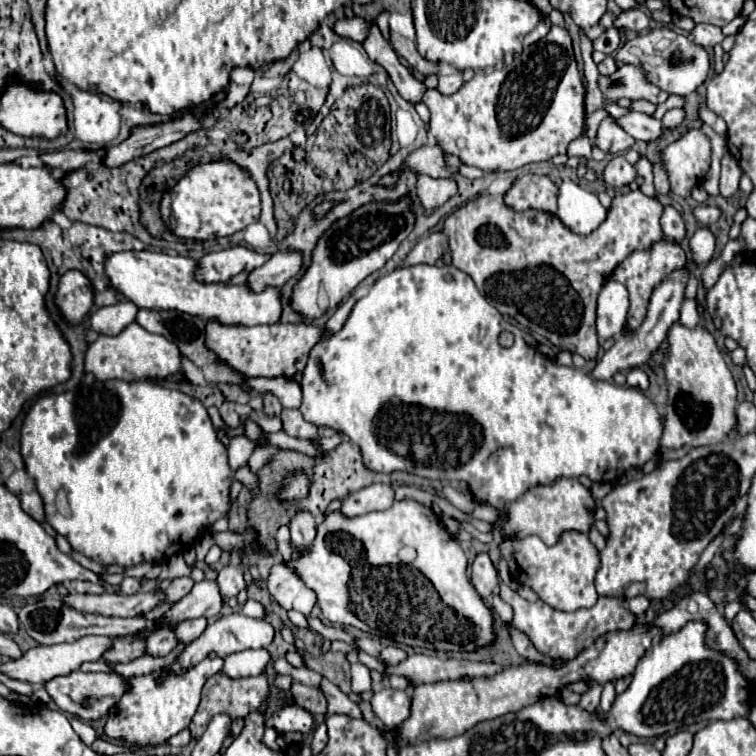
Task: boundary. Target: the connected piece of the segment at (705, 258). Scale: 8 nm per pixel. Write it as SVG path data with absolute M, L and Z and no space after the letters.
M698 229L690 239L690 249L694 255L694 263L708 263L714 255L714 235L708 229Z

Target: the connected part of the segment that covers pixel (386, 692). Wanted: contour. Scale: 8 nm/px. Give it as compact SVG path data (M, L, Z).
M386 685L374 693L372 709L386 729L394 729L410 715L410 697L406 691L398 691Z

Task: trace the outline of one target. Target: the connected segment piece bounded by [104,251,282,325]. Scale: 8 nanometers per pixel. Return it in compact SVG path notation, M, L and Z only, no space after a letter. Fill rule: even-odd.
M120 251L108 255L104 273L110 285L140 309L178 309L188 315L216 319L226 325L272 325L280 319L280 291L268 287L262 293L252 293L246 285L200 283L194 279L196 261L190 257L172 257L154 251Z

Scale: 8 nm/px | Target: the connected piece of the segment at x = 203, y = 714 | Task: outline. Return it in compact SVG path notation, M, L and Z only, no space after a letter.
M222 671L212 675L204 689L202 689L202 701L198 705L198 711L196 715L192 717L192 723L190 723L190 733L192 733L192 739L200 739L202 733L206 731L210 719L216 715L216 713L226 713L230 715L232 719L242 719L246 717L250 711L266 711L266 699L270 695L270 685L268 685L268 679L264 675L258 675L258 677L242 677L242 679L232 679L228 675L224 675Z

